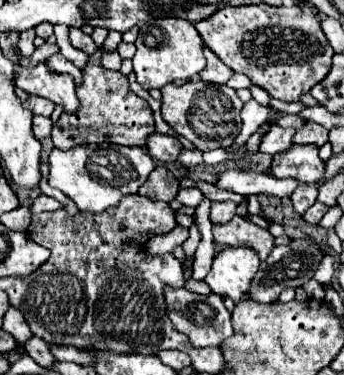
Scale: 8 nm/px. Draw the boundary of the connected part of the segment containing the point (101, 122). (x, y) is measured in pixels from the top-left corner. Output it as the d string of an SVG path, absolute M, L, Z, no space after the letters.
M88 63L82 69L82 85L76 87L80 107L74 113L62 113L52 127L52 143L58 149L68 149L82 143L122 143L146 145L146 137L154 133L154 117L146 99L130 91L126 75Z

